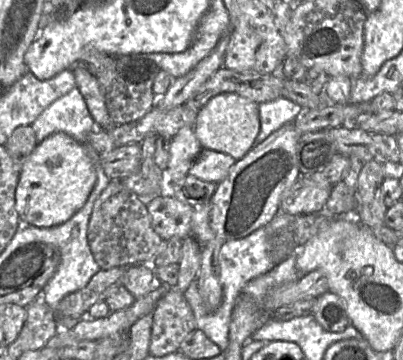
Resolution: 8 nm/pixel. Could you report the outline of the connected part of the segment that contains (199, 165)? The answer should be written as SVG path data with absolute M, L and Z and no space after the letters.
M203 148L188 174L218 184L227 177L236 161L229 154Z

